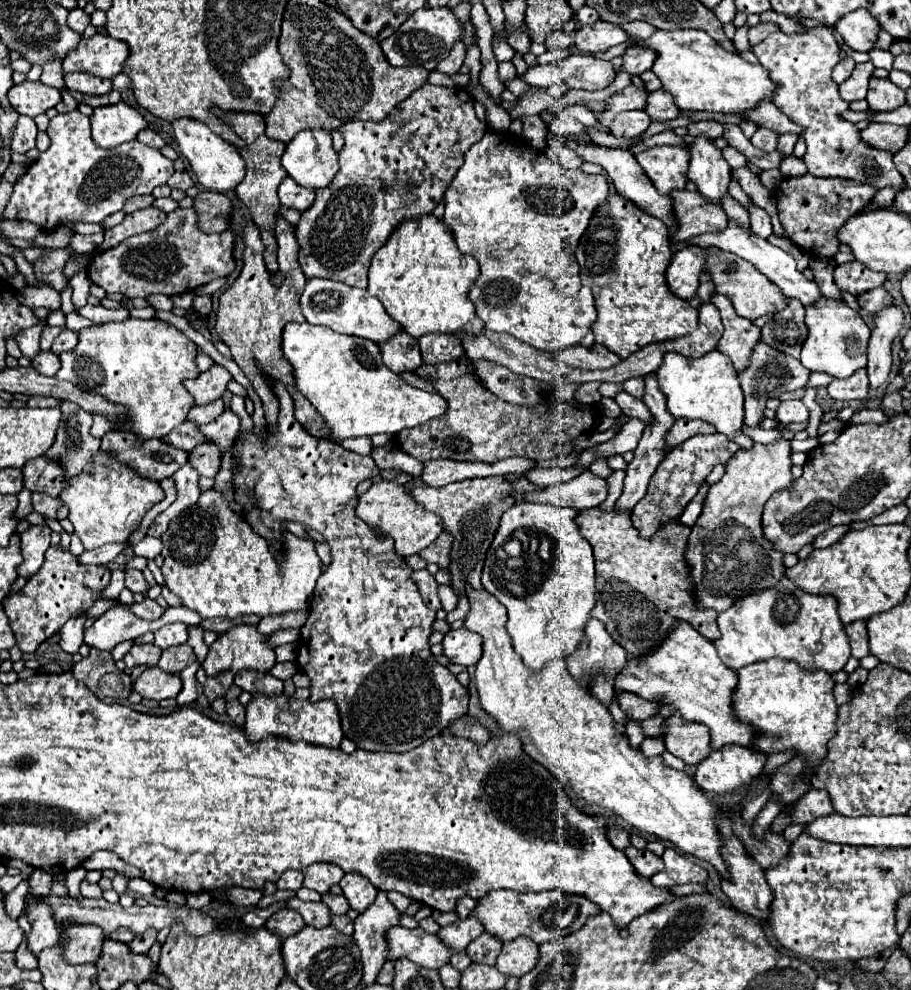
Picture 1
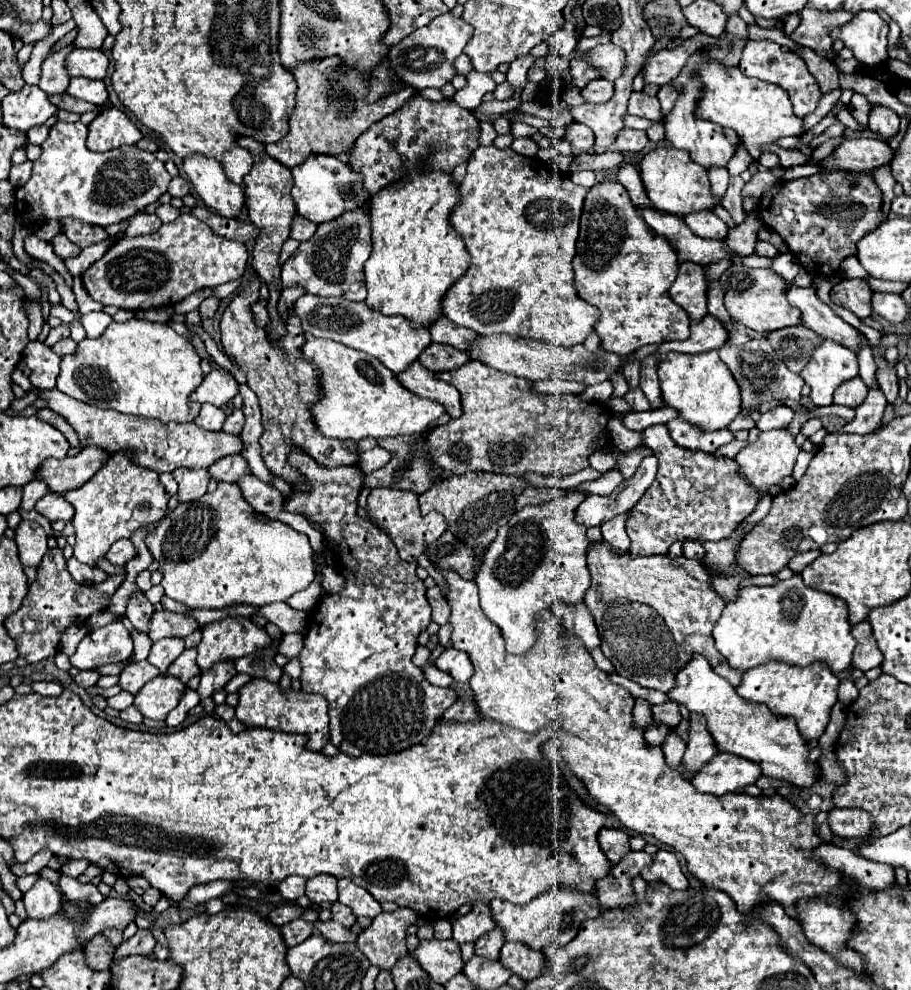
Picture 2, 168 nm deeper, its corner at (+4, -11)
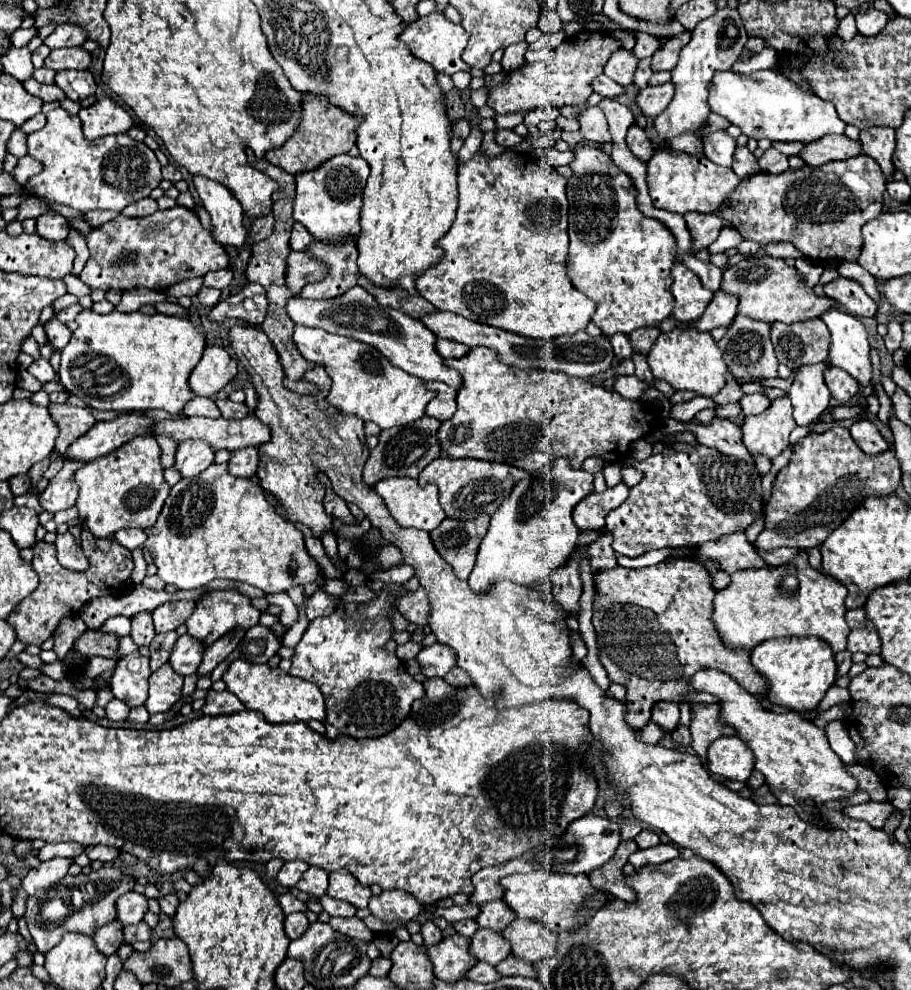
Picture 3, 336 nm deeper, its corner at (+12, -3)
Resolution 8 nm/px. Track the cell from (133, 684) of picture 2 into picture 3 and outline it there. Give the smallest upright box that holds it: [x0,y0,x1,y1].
[110,652,152,706]

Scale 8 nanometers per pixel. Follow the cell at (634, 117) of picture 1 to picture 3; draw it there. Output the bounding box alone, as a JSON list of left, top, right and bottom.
[628,124,654,162]

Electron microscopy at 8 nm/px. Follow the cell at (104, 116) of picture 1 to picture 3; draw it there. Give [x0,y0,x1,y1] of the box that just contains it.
[78,98,134,140]

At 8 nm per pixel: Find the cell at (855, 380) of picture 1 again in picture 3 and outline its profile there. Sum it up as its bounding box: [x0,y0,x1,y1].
[824,366,858,404]

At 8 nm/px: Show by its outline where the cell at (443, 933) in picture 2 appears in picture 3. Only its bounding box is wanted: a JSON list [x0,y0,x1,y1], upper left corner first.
[420,922,440,944]

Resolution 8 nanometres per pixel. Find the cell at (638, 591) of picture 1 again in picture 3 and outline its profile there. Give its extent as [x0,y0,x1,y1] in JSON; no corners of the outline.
[592,558,764,730]

